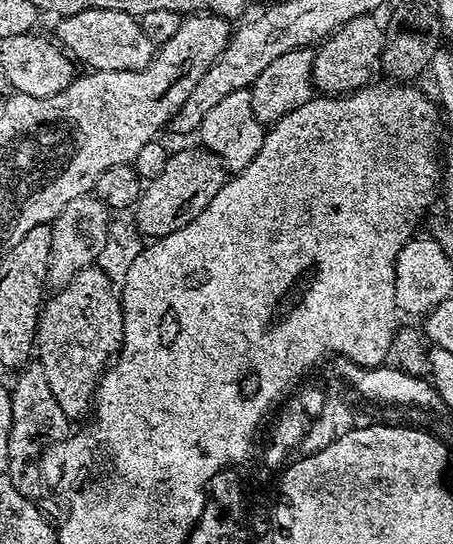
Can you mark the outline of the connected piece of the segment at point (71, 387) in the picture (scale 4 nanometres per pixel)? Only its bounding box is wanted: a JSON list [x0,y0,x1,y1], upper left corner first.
[36,267,122,419]

